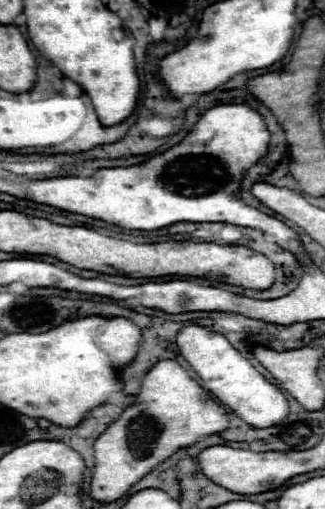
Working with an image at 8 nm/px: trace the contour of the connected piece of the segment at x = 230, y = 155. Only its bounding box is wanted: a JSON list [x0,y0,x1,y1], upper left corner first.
[28,105,302,259]

